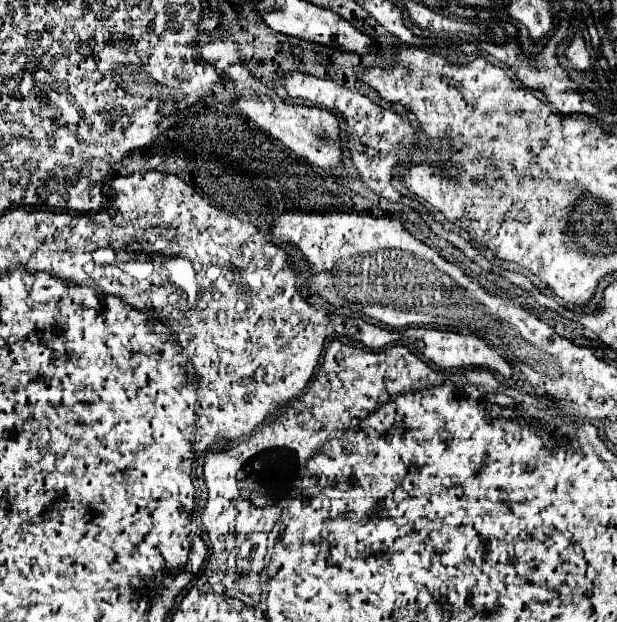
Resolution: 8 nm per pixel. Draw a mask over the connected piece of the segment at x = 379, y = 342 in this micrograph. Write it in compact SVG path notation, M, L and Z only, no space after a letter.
M354 320L356 324L356 338L358 342L362 342L368 348L385 348L386 346L397 342L397 334L400 332L386 330L382 326L376 324L366 324L362 320Z

